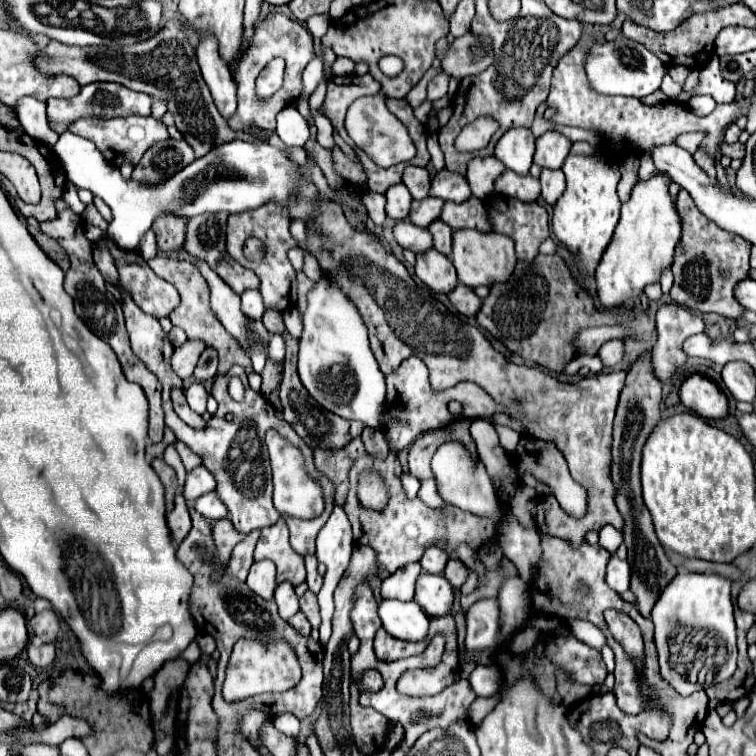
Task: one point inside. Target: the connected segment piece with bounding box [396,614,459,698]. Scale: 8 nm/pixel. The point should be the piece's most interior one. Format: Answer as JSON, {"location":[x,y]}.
{"location":[431,681]}

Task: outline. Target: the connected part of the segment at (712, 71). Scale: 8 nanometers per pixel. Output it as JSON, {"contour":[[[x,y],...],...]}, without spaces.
{"contour":[[[707,64],[699,70],[699,84],[695,86],[693,92],[681,92],[677,96],[677,102],[687,104],[691,98],[701,96],[701,94],[709,94],[715,98],[717,104],[731,103],[735,100],[736,85],[723,78],[719,64]]]}

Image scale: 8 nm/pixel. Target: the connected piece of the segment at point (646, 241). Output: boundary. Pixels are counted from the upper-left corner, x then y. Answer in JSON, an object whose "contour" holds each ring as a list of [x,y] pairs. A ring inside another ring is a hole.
{"contour":[[[657,172],[647,180],[639,180],[631,190],[631,198],[621,206],[621,220],[615,228],[613,240],[595,270],[597,294],[605,308],[631,304],[647,284],[659,282],[663,268],[671,266],[673,250],[683,228],[669,194],[669,184],[671,178],[663,172]]]}

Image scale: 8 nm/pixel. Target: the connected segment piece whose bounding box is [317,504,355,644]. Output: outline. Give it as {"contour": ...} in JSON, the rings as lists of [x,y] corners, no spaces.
{"contour":[[[335,504],[333,514],[329,516],[325,528],[323,528],[323,530],[319,532],[319,536],[317,536],[317,560],[327,566],[327,572],[325,572],[325,576],[323,576],[323,588],[321,588],[321,592],[317,594],[319,606],[321,606],[321,618],[323,618],[321,628],[319,628],[319,632],[321,632],[321,644],[325,644],[325,642],[329,640],[329,636],[331,636],[333,590],[337,588],[339,580],[343,578],[343,574],[345,574],[345,570],[347,570],[347,566],[349,566],[353,546],[355,546],[355,542],[353,542],[353,534],[351,534],[351,524],[349,524],[349,520],[347,520],[347,516],[345,516],[345,510],[343,510],[339,504]]]}

